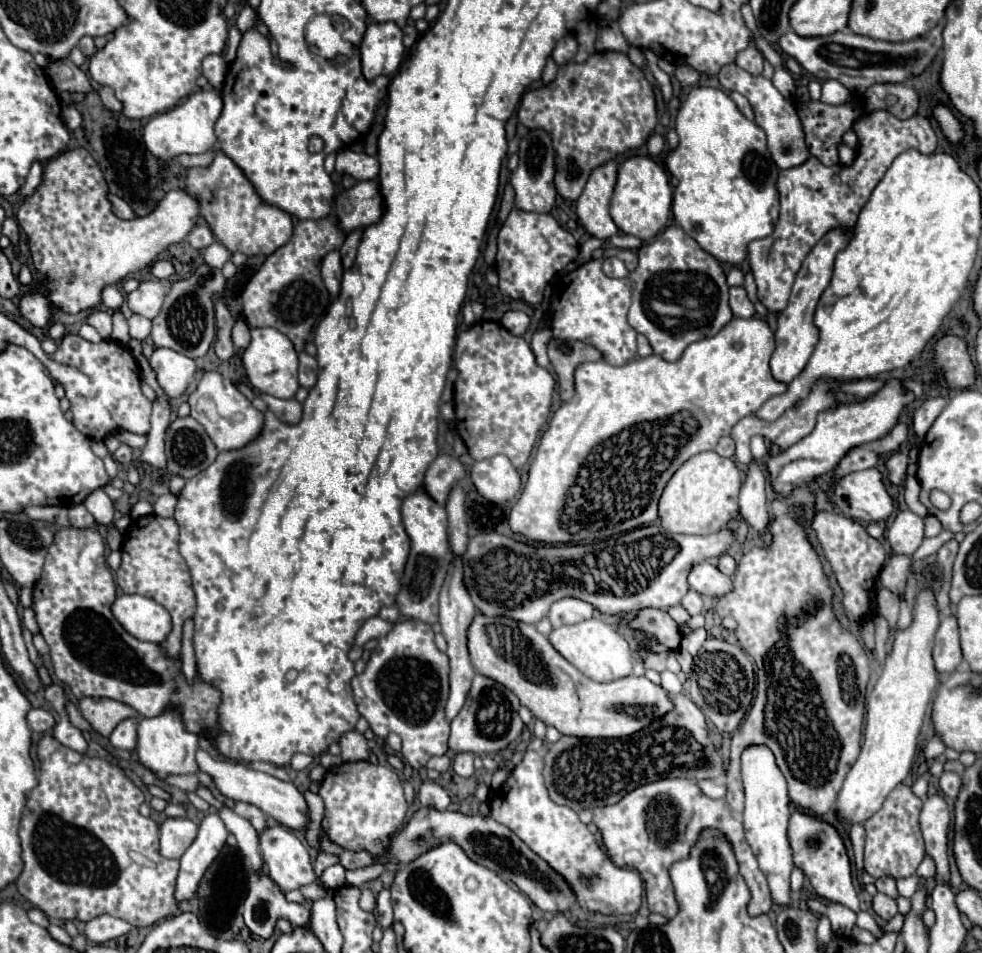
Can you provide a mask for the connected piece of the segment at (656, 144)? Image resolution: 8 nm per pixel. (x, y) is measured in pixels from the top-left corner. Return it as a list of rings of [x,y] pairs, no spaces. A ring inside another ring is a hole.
[[[653,134],[647,141],[648,152],[651,156],[659,156],[664,148],[664,139],[659,134]]]

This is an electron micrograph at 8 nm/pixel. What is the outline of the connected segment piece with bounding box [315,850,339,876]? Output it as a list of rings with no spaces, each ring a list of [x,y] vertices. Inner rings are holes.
[[[319,850],[317,860],[315,860],[315,874],[321,876],[321,872],[323,872],[327,866],[333,866],[333,864],[337,864],[337,862],[339,862],[337,856],[333,856],[333,854],[325,854],[323,850]]]

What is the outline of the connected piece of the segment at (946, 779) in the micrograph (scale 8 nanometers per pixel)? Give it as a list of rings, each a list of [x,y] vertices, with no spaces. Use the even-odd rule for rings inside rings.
[[[943,772],[943,776],[939,778],[939,786],[941,786],[945,796],[955,798],[959,794],[959,788],[961,788],[961,776],[955,772]]]

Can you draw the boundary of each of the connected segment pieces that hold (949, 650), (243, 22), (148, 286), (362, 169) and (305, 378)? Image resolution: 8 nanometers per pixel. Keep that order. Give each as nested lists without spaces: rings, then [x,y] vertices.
[[[955,614],[941,620],[935,646],[933,646],[933,660],[937,672],[953,672],[961,662],[961,648],[959,648],[959,630]]]
[[[245,4],[243,10],[241,10],[239,16],[237,16],[237,28],[239,28],[241,32],[245,32],[245,30],[249,30],[249,28],[253,26],[253,20],[255,20],[255,10],[253,10],[249,4]]]
[[[145,280],[139,284],[139,288],[135,292],[131,292],[127,296],[127,306],[131,308],[131,312],[145,316],[149,320],[153,320],[163,304],[165,298],[165,286],[159,280]]]
[[[341,150],[337,154],[335,170],[339,174],[349,174],[355,180],[375,180],[379,176],[379,162],[377,158],[367,156],[365,152]]]
[[[307,352],[299,354],[299,384],[303,388],[313,388],[317,382],[317,360],[313,356],[309,356]]]

